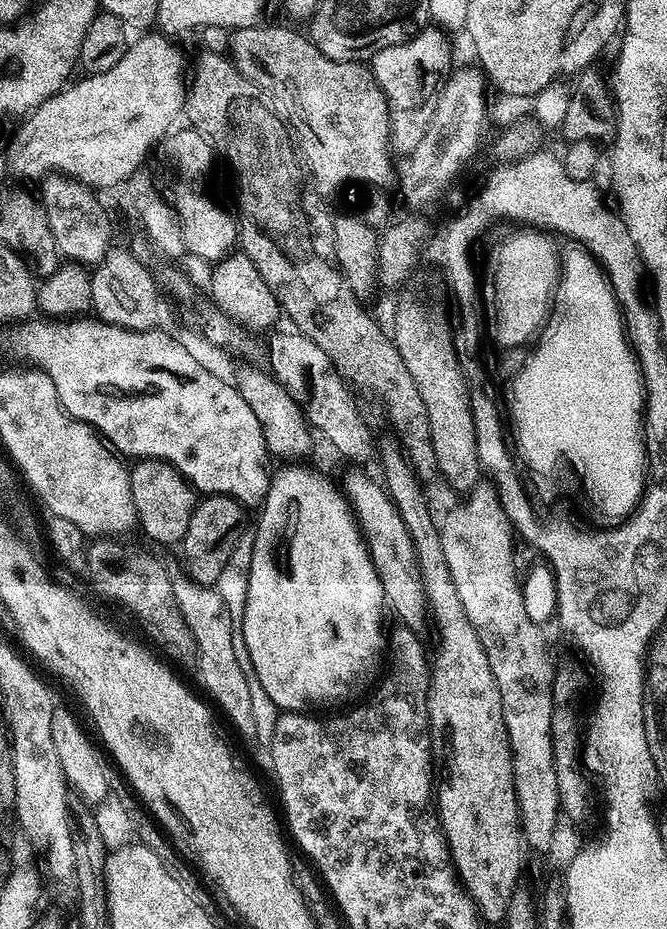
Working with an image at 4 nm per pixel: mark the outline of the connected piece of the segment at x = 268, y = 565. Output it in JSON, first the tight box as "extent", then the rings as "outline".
{"extent":[242,466,386,713],"outline":[[[284,466],[280,473],[272,476],[268,497],[264,499],[262,511],[259,513],[260,521],[256,524],[256,536],[251,537],[250,582],[246,590],[246,610],[242,622],[246,650],[250,650],[251,675],[256,676],[258,682],[262,682],[262,690],[266,690],[270,702],[274,702],[280,712],[307,713],[309,710],[320,710],[316,708],[332,708],[335,704],[358,695],[367,686],[368,679],[375,674],[380,652],[382,656],[382,649],[386,644],[386,627],[384,628],[383,624],[386,601],[382,582],[374,570],[374,562],[356,524],[356,517],[352,515],[348,501],[344,499],[343,491],[337,485],[335,488],[326,477],[304,467],[308,466]]]}

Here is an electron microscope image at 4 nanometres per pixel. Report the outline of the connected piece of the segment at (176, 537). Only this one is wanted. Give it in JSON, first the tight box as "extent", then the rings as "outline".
{"extent":[128,460,198,545],"outline":[[[136,460],[133,465],[128,473],[132,512],[140,519],[141,530],[156,544],[179,545],[198,501],[196,489],[164,460]]]}

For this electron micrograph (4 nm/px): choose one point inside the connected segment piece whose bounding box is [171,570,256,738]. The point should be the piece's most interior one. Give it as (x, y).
(205, 614)

